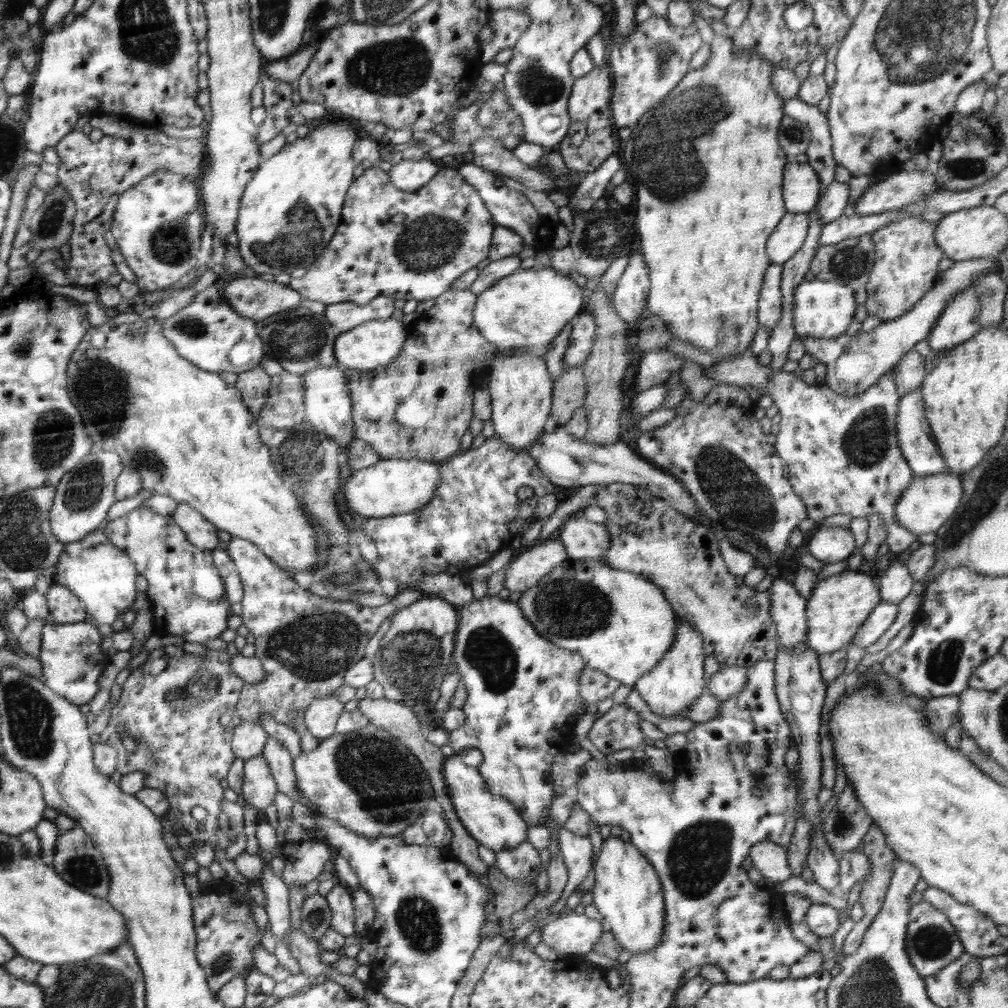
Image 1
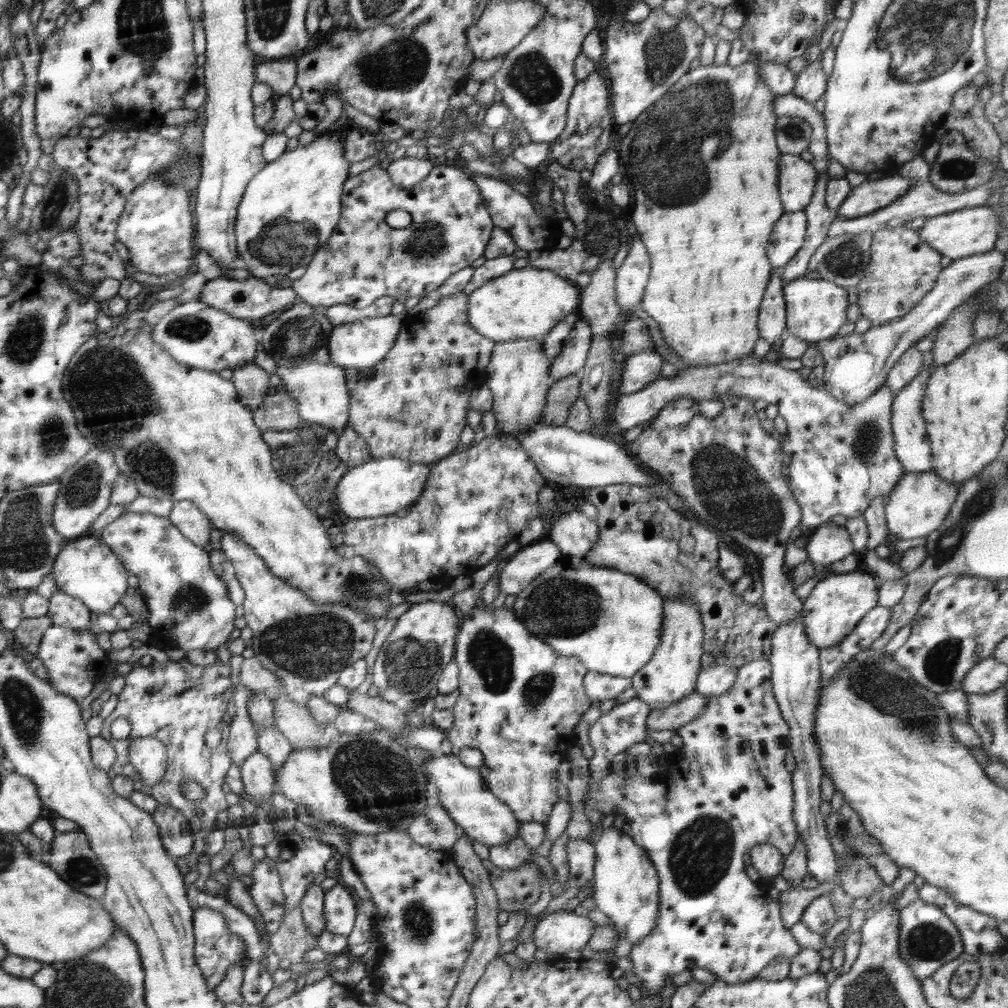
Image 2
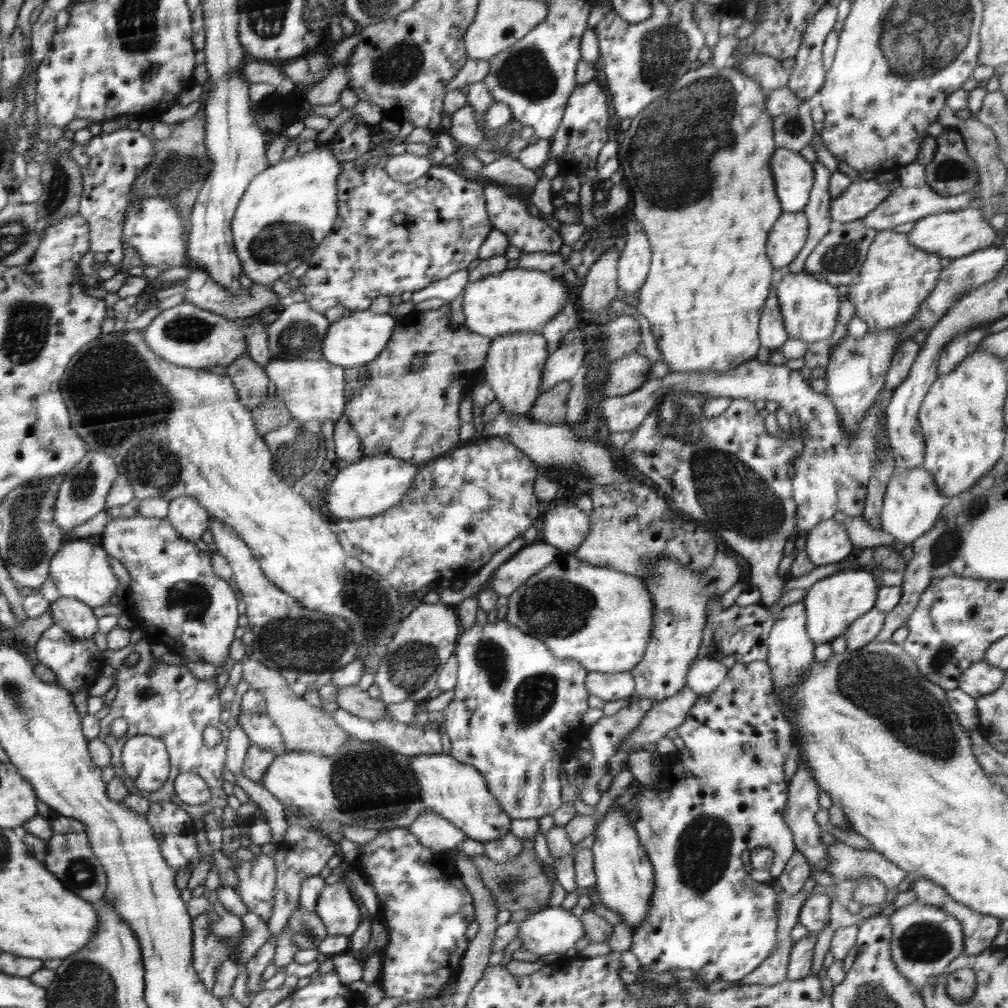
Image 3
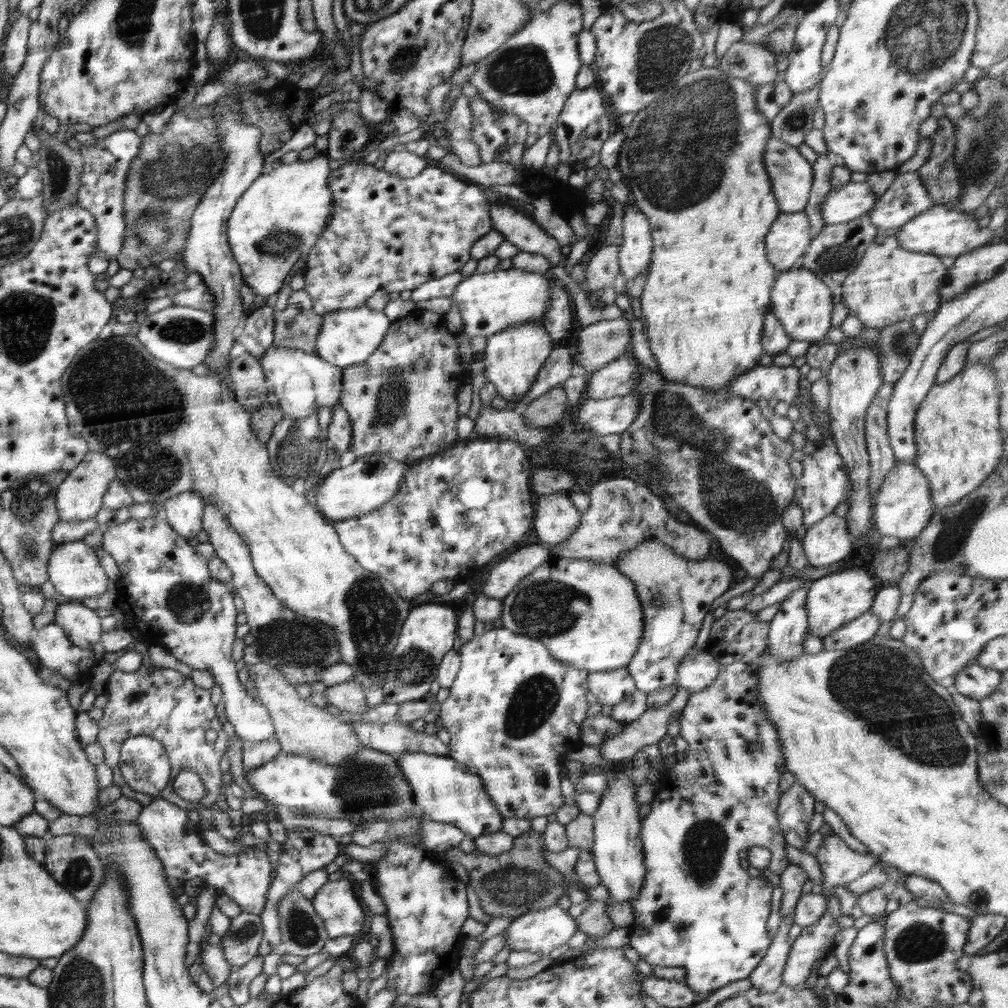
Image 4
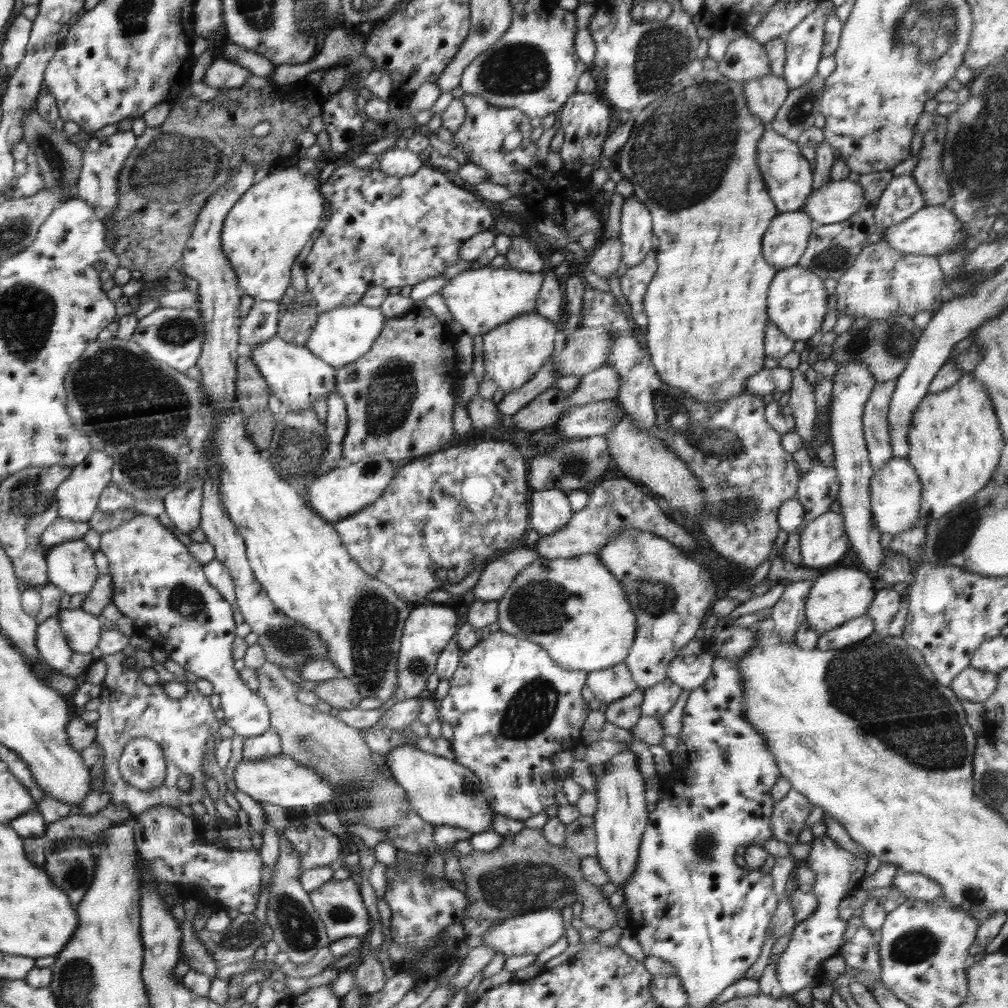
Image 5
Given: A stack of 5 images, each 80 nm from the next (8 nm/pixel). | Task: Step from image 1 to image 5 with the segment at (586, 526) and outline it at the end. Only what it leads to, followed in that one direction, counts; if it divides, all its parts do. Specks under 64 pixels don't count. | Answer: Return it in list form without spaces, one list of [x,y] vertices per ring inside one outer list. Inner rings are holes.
[[[552,489],[548,491],[534,491],[530,497],[530,530],[535,530],[540,537],[552,536],[566,528],[573,518],[567,494]]]

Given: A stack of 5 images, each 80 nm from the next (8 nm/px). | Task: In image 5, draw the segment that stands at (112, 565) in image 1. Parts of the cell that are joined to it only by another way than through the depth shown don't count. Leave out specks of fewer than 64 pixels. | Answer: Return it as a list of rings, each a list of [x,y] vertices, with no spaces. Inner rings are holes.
[[[82,539],[70,540],[48,548],[49,583],[60,588],[64,594],[88,594],[99,575],[95,556],[96,552]]]

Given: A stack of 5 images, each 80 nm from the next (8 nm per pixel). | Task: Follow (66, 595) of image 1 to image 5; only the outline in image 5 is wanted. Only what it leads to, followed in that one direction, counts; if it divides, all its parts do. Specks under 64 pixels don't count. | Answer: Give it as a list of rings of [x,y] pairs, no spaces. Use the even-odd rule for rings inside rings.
[[[60,609],[58,616],[60,628],[72,651],[89,654],[96,644],[101,643],[102,630],[94,614],[84,610]]]

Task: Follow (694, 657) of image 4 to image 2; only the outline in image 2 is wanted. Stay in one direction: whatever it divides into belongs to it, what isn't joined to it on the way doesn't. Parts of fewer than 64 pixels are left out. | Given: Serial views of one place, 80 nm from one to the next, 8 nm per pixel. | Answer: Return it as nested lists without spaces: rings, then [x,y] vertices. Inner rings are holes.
[[[712,663],[710,666],[700,669],[695,678],[695,692],[705,696],[722,694],[733,687],[736,675],[736,666]]]

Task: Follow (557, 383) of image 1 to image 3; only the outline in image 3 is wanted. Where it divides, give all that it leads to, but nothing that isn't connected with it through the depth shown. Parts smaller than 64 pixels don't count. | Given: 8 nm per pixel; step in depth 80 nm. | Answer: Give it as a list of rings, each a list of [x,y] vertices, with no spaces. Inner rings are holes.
[[[564,380],[540,393],[529,417],[538,423],[556,424],[565,422],[567,416],[567,398],[572,386],[571,380]]]

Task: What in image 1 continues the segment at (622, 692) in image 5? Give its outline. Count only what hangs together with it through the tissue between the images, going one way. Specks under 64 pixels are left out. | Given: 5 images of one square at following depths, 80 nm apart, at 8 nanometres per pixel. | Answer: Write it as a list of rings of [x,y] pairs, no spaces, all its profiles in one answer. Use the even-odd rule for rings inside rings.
[[[585,666],[580,673],[578,695],[587,703],[598,703],[604,698],[612,696],[620,688],[620,685],[619,680],[611,679],[603,672]]]

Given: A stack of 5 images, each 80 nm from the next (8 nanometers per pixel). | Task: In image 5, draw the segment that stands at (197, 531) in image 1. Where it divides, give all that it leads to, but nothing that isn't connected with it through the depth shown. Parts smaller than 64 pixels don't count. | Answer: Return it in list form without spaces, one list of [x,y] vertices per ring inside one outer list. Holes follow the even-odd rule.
[[[196,472],[188,482],[174,489],[163,500],[166,515],[183,534],[194,532],[201,524],[201,508],[204,504],[204,480]]]

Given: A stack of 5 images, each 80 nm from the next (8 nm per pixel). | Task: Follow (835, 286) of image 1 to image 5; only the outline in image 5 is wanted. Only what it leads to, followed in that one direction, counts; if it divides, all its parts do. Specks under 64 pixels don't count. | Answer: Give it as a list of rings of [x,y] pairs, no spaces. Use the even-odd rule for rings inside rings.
[[[794,265],[777,271],[770,283],[767,298],[767,315],[782,334],[792,340],[803,340],[809,343],[816,338],[818,330],[828,312],[829,293],[824,287],[824,281],[811,270],[800,265]]]

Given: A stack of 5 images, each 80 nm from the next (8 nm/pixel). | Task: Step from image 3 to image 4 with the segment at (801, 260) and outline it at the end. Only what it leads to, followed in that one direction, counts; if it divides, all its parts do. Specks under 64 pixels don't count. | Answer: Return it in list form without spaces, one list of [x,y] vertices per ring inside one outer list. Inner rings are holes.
[[[829,154],[818,156],[817,160],[811,165],[813,168],[813,181],[809,199],[804,212],[808,215],[810,223],[811,240],[824,228],[825,222],[820,212],[821,202],[828,196],[833,189],[831,183],[831,172],[834,164],[828,158]]]

